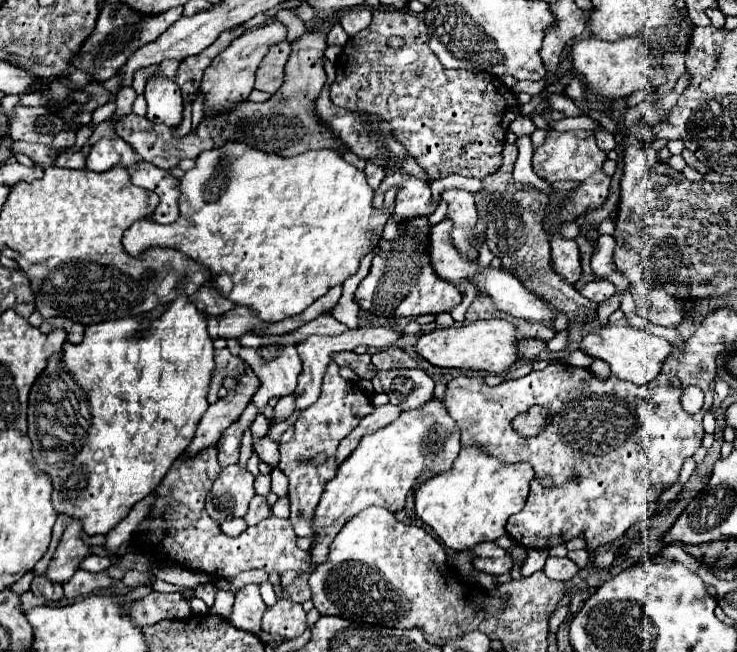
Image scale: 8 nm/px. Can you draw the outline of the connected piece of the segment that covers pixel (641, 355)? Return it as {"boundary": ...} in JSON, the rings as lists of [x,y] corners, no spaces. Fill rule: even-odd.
{"boundary":[[[605,325],[605,327],[599,327],[591,333],[587,333],[581,339],[579,349],[583,353],[591,355],[593,359],[603,359],[605,363],[609,363],[611,373],[615,377],[619,377],[623,381],[631,381],[635,385],[647,385],[651,379],[657,377],[661,363],[671,353],[671,343],[663,337],[647,335],[645,331],[629,327],[629,325]]]}

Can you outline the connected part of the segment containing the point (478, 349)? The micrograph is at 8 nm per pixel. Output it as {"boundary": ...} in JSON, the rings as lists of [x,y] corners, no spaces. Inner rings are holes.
{"boundary":[[[489,319],[489,321],[475,321],[463,327],[435,329],[419,337],[419,341],[415,343],[415,353],[419,353],[425,361],[429,361],[435,367],[505,373],[517,361],[515,325],[511,325],[505,319]]]}

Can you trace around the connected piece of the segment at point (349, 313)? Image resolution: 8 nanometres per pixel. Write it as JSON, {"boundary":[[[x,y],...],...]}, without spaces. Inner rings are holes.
{"boundary":[[[372,249],[362,260],[357,273],[347,279],[342,285],[342,295],[337,305],[332,310],[332,316],[339,322],[344,323],[349,329],[357,329],[359,305],[354,301],[354,293],[359,283],[369,274],[375,249]]]}

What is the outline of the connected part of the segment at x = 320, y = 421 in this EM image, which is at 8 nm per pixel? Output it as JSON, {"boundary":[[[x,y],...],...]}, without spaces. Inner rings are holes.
{"boundary":[[[331,361],[331,365],[327,365],[327,373],[323,377],[323,391],[321,391],[319,401],[299,415],[299,419],[295,421],[295,433],[293,433],[291,441],[279,445],[279,451],[281,451],[279,469],[289,479],[289,489],[287,489],[287,499],[291,505],[289,521],[293,525],[295,535],[315,539],[315,533],[311,529],[313,513],[319,503],[319,497],[323,495],[327,481],[331,481],[331,477],[335,477],[335,473],[337,473],[337,463],[335,463],[337,445],[343,437],[347,437],[351,433],[351,429],[355,429],[355,425],[359,425],[359,421],[363,417],[367,417],[367,413],[371,413],[371,409],[375,409],[371,397],[359,387],[359,383],[345,381],[339,375],[337,363]],[[319,453],[327,455],[327,461],[323,465],[311,465],[311,463],[301,461],[301,459],[317,457]]]}

